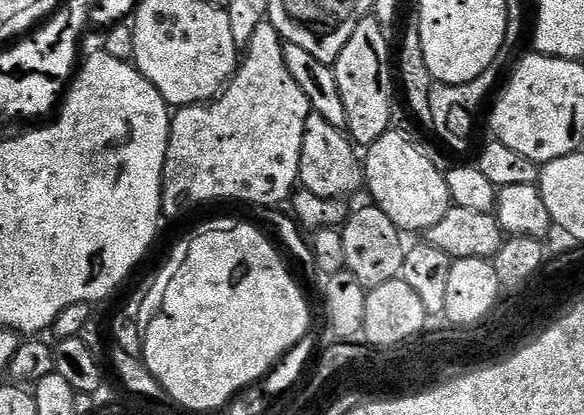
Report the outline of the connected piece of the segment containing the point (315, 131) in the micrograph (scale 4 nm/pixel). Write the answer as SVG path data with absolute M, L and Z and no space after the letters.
M313 112L304 124L304 144L300 148L298 180L301 189L310 194L339 200L349 199L349 194L356 193L358 189L361 191L364 186L364 162L355 143L343 130L328 124L324 116Z

